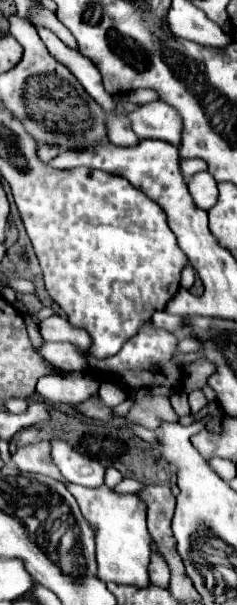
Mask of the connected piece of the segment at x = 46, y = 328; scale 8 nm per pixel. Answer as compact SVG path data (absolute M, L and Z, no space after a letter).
M52 315L48 319L42 319L40 321L40 335L46 343L50 343L50 341L76 343L80 347L80 351L84 351L84 353L86 353L86 347L90 345L90 337L84 331L70 327L70 323L64 315Z

